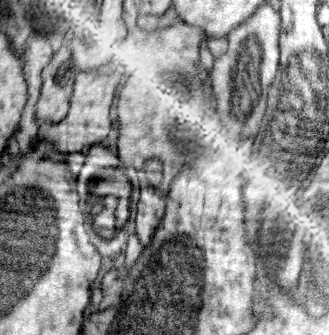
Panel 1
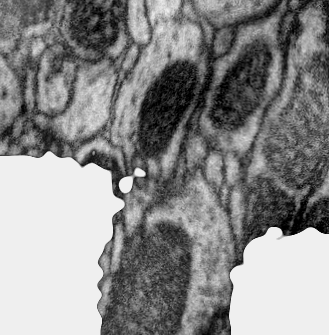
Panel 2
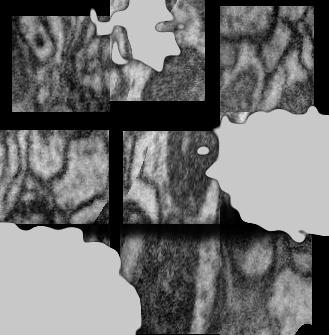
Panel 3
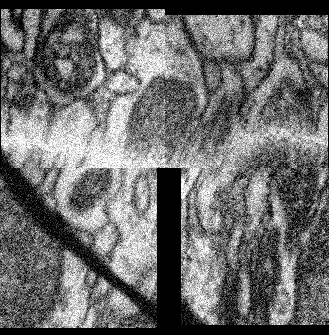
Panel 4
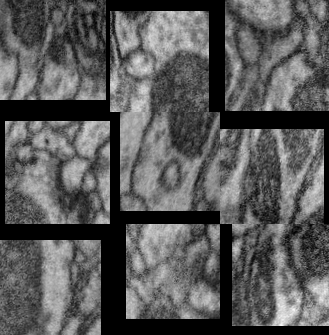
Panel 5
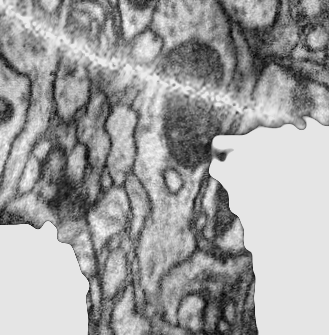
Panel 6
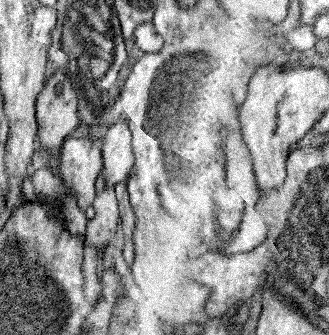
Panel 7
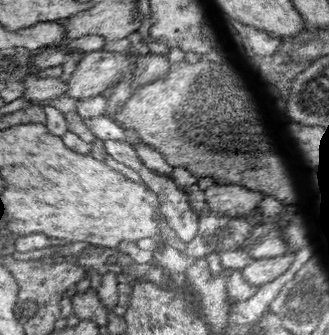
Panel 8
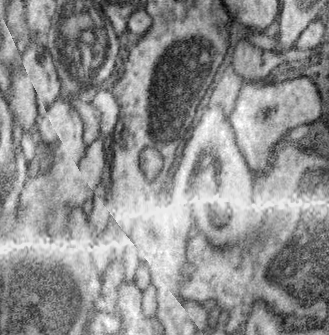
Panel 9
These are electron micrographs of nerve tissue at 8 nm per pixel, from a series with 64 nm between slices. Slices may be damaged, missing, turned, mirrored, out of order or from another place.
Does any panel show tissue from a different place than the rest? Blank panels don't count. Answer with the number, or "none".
8

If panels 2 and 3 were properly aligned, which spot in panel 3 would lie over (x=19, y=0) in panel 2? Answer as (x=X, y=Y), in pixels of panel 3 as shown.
(x=25, y=45)

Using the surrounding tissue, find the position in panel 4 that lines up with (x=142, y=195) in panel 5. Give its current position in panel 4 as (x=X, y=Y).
(x=116, y=216)

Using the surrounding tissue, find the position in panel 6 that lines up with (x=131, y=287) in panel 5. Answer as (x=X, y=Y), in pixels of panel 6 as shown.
(x=127, y=301)

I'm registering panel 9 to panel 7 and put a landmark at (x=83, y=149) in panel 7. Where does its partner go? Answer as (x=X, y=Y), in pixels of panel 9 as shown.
(x=65, y=115)

